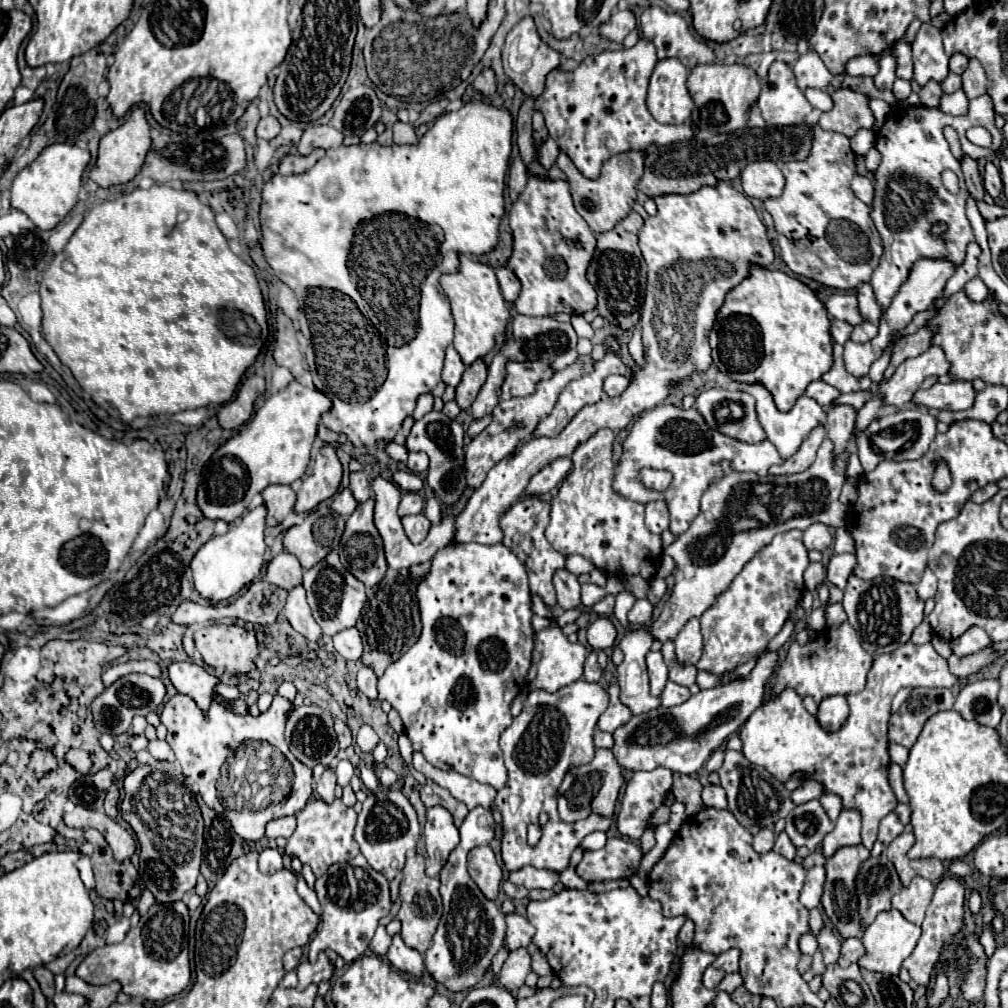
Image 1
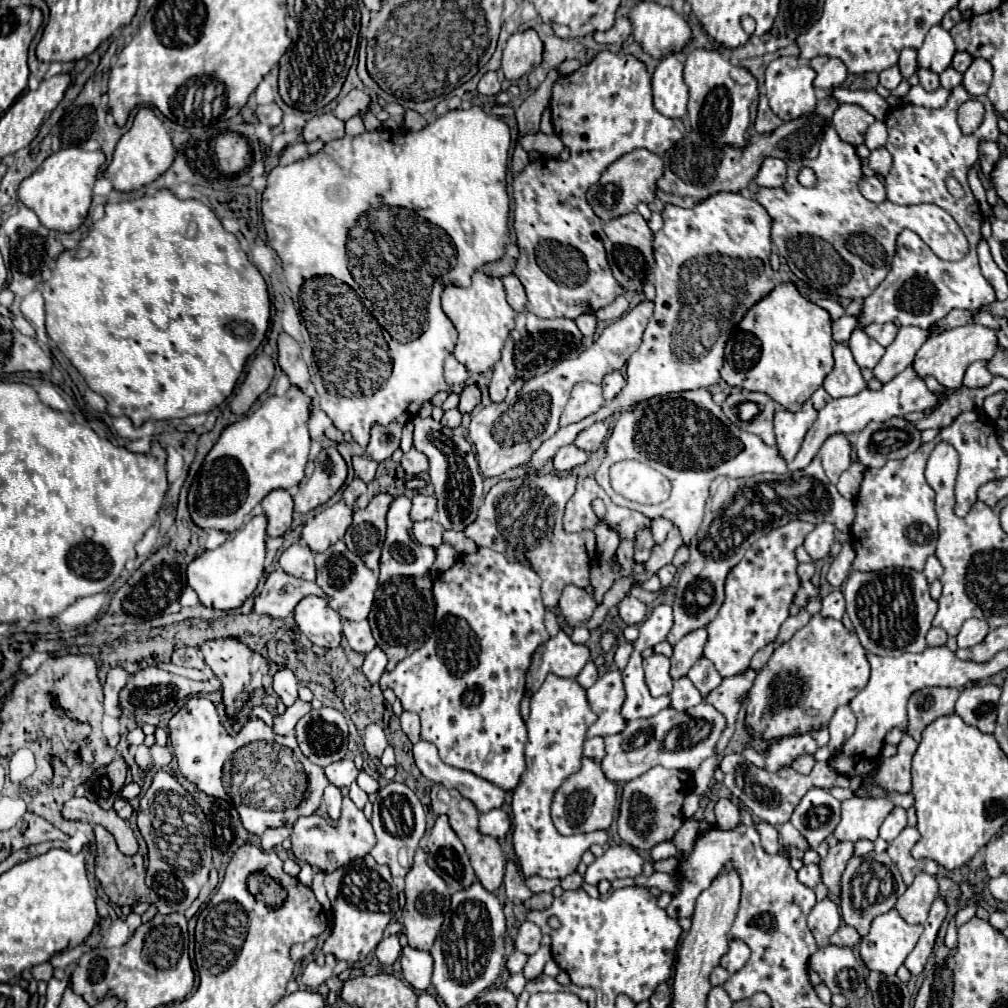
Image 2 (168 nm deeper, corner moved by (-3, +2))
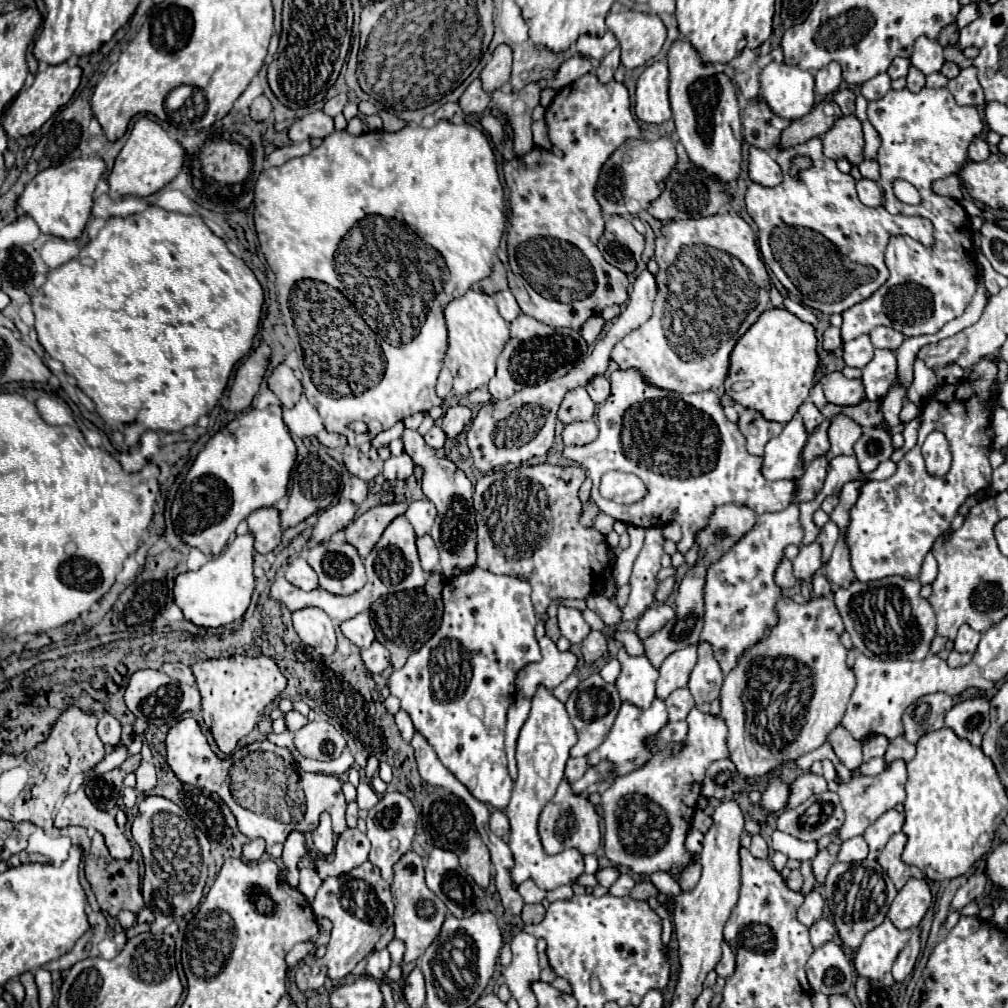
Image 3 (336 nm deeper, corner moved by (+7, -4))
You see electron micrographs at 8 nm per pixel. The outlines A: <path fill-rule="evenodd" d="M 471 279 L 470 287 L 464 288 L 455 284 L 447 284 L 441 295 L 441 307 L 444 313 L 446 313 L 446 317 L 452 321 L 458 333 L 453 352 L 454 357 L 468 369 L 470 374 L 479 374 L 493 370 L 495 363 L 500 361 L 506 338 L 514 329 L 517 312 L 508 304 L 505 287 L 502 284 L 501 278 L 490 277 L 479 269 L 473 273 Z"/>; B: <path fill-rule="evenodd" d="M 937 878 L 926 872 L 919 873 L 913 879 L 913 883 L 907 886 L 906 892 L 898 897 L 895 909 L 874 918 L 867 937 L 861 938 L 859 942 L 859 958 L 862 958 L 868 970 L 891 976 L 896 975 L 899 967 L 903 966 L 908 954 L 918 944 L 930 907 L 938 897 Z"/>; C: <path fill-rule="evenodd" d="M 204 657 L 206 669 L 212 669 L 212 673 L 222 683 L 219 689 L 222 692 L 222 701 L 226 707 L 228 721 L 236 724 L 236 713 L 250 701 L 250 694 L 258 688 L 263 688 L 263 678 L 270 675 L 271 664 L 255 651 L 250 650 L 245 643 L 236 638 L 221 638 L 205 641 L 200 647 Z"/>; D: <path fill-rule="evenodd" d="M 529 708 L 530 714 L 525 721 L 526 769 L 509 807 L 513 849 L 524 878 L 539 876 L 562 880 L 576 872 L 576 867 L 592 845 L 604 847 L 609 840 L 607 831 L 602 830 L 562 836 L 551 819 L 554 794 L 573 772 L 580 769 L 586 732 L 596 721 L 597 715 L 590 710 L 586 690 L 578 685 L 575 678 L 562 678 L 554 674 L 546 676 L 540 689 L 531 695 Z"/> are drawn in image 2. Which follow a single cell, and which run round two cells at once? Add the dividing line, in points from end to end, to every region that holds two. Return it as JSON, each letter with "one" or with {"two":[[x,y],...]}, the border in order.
{"A":"one","B":{"two":[[895,907],[895,910],[907,922],[922,924]]},"C":"one","D":"one"}

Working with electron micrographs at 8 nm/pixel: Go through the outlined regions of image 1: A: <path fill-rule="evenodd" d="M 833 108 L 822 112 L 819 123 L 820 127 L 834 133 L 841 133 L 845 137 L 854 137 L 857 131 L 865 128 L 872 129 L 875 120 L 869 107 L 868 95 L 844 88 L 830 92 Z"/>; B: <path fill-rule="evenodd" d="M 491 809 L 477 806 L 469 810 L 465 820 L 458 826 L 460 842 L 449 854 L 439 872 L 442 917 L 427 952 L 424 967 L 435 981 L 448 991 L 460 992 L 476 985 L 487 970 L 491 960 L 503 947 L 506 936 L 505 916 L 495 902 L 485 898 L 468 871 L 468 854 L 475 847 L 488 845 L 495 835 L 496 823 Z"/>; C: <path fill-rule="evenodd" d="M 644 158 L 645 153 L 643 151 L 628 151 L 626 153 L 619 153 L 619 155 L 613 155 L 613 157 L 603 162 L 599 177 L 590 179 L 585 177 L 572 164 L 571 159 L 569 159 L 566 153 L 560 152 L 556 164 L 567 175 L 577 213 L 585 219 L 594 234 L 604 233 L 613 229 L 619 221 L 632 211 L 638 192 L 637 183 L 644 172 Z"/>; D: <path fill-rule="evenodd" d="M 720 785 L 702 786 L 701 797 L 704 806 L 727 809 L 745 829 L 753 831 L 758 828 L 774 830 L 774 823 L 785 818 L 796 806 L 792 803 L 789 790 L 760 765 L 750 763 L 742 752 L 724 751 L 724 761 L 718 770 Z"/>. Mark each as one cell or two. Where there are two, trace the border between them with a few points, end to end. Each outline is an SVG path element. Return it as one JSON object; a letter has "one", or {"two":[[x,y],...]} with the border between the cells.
{"A":"one","B":"one","C":"one","D":{"two":[[720,783],[727,801],[726,808]]}}

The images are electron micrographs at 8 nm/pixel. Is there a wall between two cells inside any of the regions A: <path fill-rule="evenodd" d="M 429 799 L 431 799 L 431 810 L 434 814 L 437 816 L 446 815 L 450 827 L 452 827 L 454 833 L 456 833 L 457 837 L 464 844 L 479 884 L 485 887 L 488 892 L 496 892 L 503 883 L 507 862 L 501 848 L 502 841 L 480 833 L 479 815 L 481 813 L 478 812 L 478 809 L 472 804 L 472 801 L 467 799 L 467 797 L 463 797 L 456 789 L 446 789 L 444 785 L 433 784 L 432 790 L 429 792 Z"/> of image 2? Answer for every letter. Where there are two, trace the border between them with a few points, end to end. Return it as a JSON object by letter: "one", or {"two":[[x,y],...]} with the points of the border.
{"A":"one"}

